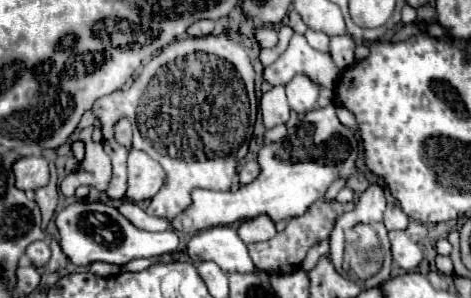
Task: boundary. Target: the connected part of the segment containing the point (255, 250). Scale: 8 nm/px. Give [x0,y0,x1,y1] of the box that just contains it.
[249,202,355,274]

